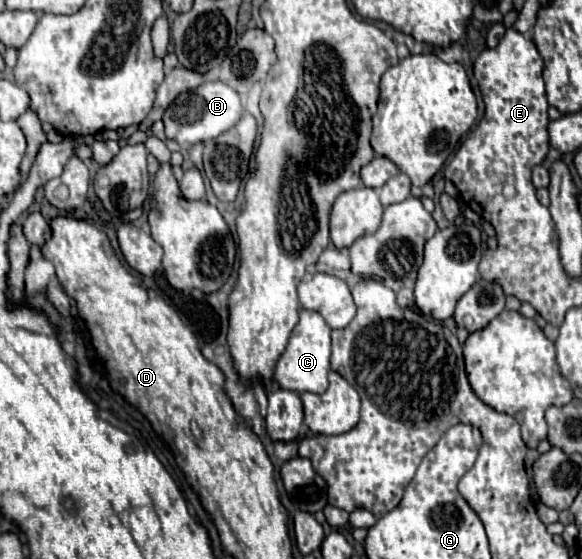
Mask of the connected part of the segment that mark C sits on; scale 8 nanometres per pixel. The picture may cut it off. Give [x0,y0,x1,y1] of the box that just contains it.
[274,310,330,394]

